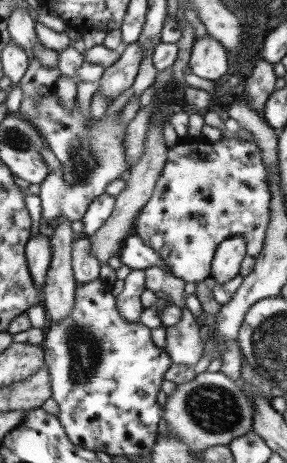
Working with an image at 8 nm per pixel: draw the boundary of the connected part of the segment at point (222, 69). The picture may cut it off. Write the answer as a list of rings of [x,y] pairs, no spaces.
[[[207,34],[202,39],[194,40],[189,66],[197,76],[215,82],[230,72],[230,56],[224,44]]]

